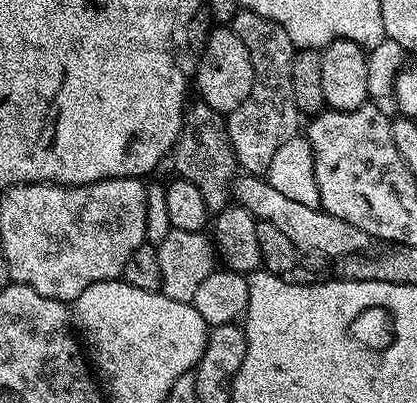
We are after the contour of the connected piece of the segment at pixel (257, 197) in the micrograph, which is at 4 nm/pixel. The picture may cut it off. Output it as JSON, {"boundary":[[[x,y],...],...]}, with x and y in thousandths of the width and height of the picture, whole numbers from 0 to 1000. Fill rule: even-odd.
{"boundary":[[[585,432],[556,454],[554,489],[564,509],[595,519],[607,538],[626,551],[657,556],[710,608],[712,623],[760,620],[777,640],[813,645],[842,630],[868,630],[890,623],[897,593],[868,566],[849,566],[849,556],[830,556],[830,546],[811,546],[811,536],[791,536],[775,516],[755,521],[734,516],[734,506],[715,506],[664,476],[631,439]]]}

